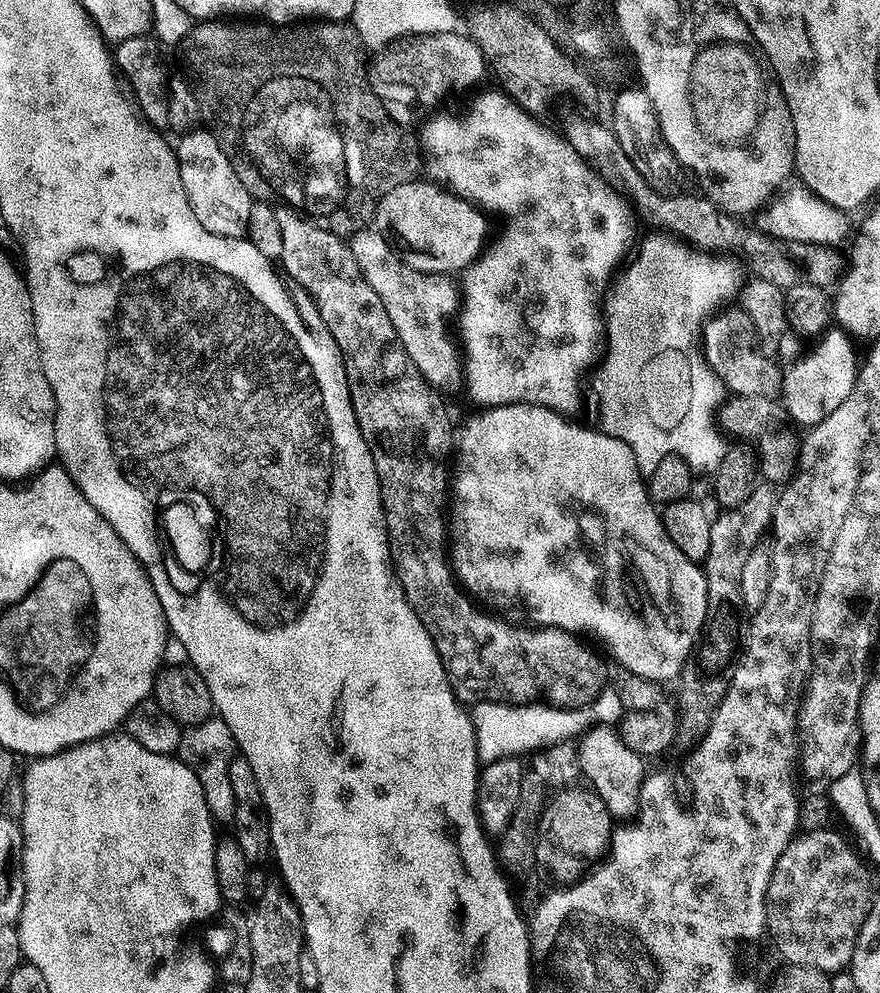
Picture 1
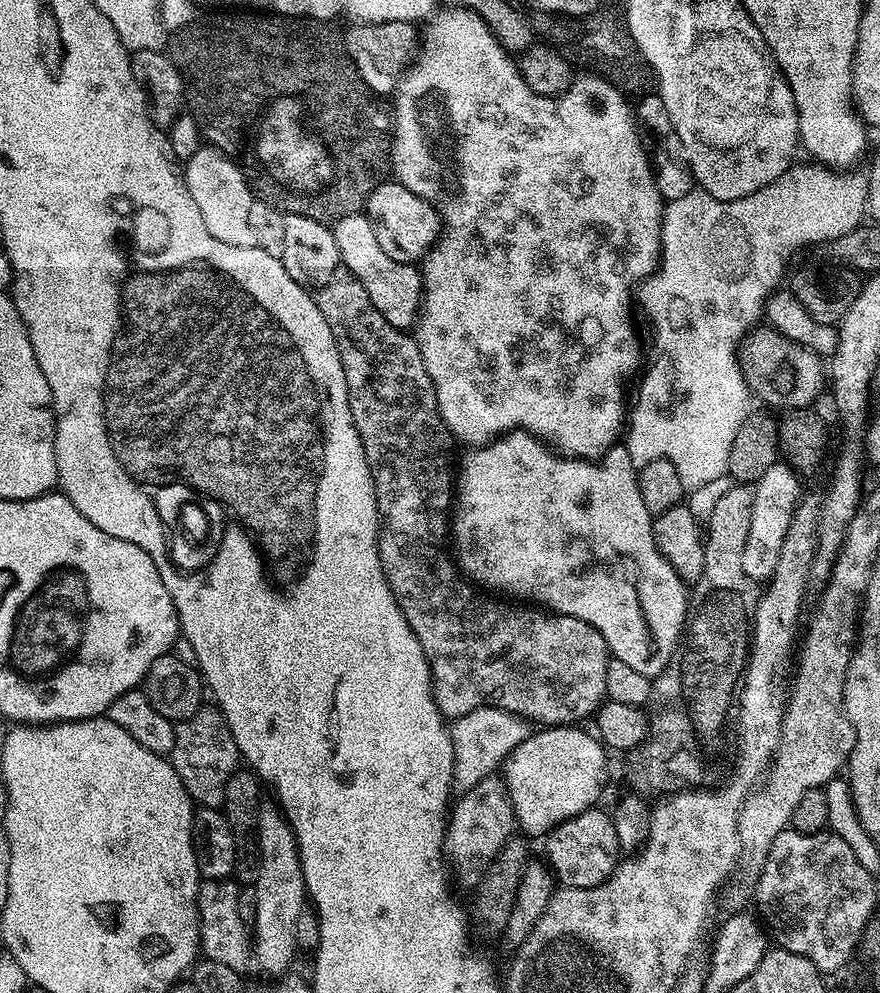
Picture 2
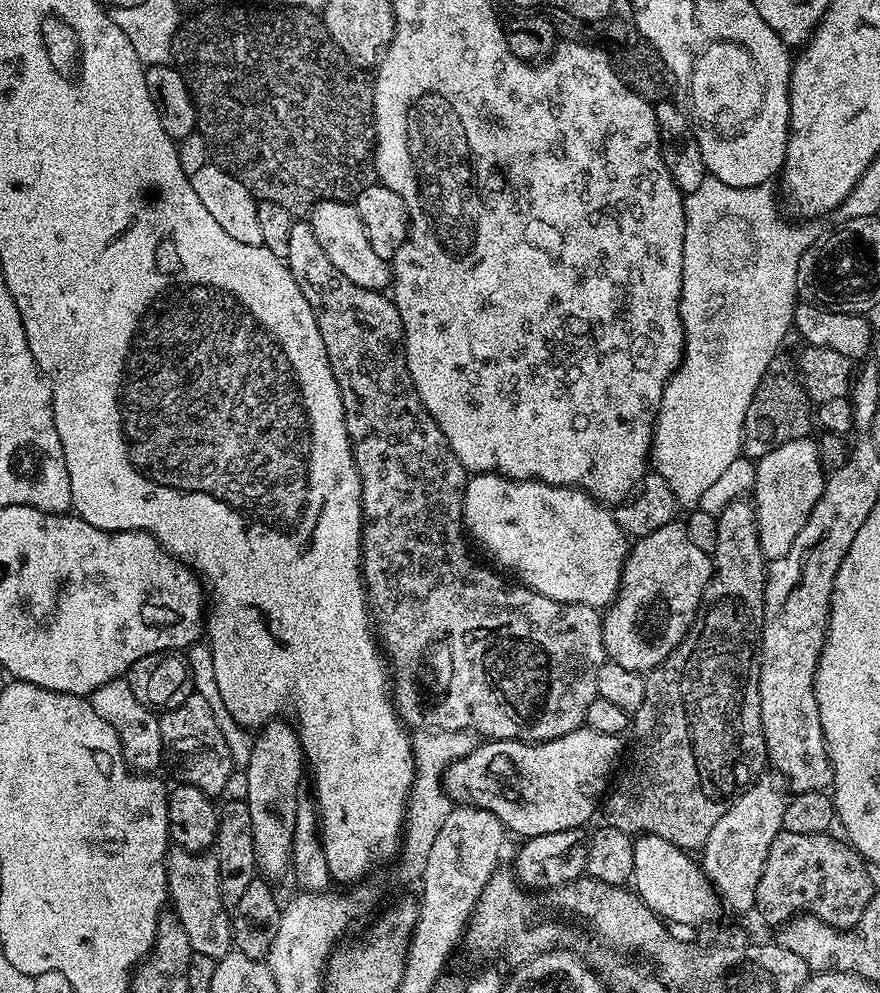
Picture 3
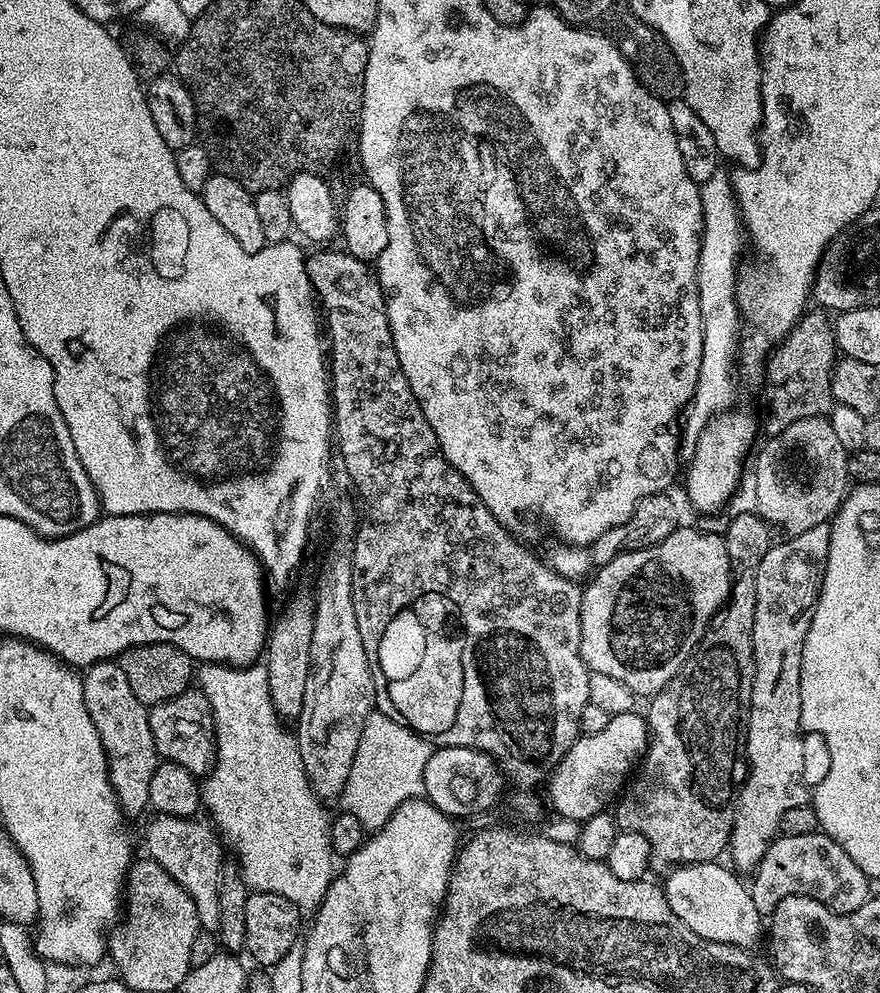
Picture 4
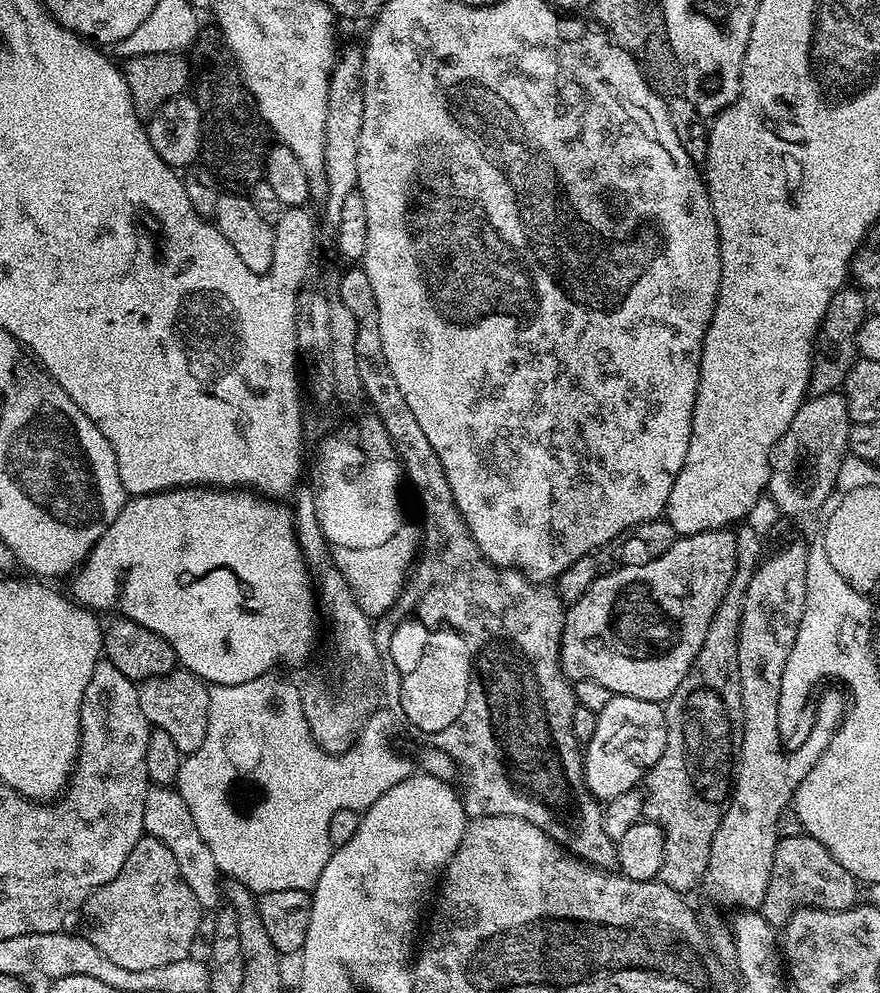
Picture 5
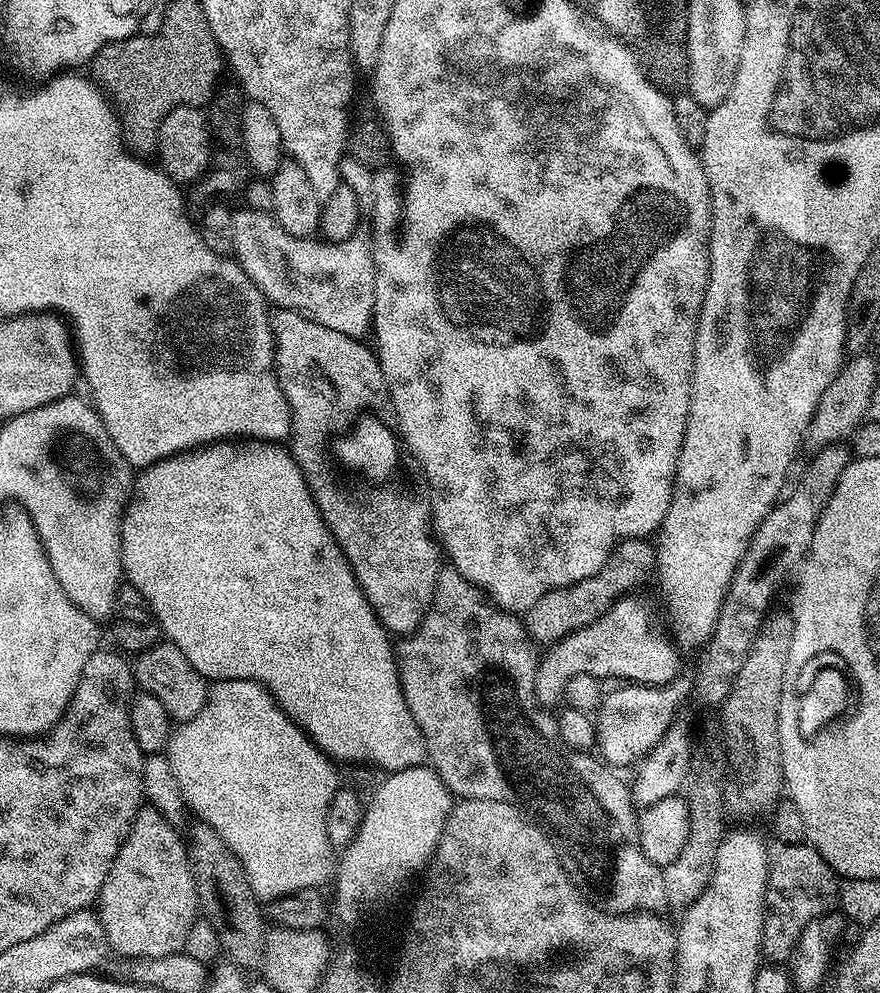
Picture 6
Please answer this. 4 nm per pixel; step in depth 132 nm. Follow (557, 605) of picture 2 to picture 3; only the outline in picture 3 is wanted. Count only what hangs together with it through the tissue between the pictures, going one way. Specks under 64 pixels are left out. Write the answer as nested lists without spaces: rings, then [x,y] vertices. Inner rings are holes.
[[[481,472],[473,475],[464,487],[464,526],[467,535],[484,547],[493,565],[501,564],[496,566],[505,573],[513,572],[516,575],[513,577],[525,588],[554,598],[554,602],[603,610],[620,589],[620,575],[630,547],[629,537],[616,525],[613,509],[582,488],[547,484],[541,480],[510,480],[499,472]]]

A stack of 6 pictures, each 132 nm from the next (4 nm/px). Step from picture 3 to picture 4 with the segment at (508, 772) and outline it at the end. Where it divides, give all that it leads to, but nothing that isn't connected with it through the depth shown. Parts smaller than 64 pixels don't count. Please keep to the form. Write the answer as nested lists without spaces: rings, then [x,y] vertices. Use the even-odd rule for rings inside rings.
[[[633,710],[610,716],[608,725],[601,732],[589,736],[581,735],[572,743],[562,762],[546,781],[548,800],[558,815],[583,822],[594,814],[605,811],[621,795],[630,773],[641,763],[644,753],[648,751],[648,722],[638,713],[639,711]],[[437,747],[430,762],[426,762],[424,796],[450,817],[476,816],[490,811],[499,802],[503,788],[506,788],[506,777],[499,764],[477,748]]]

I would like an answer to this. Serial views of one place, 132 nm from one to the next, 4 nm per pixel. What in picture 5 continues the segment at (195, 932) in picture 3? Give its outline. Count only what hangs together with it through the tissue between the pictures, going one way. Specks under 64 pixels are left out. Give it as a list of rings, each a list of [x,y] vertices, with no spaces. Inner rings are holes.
[[[152,786],[146,794],[146,810],[144,811],[144,831],[147,835],[158,838],[174,859],[178,861],[178,870],[182,870],[182,878],[190,890],[194,890],[194,898],[198,898],[201,909],[216,910],[222,904],[222,873],[214,862],[214,854],[210,854],[210,846],[198,834],[198,826],[194,822],[194,814],[190,814],[190,806],[182,802],[182,794],[172,786]]]

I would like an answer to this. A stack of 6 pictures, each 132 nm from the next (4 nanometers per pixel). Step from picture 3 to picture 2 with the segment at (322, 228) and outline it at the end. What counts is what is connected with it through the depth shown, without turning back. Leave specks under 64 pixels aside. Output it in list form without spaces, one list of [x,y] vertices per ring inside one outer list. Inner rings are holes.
[[[355,212],[342,217],[331,225],[334,242],[338,242],[338,250],[342,254],[342,262],[366,286],[366,294],[378,310],[382,310],[382,318],[390,322],[390,326],[411,329],[415,325],[420,305],[424,298],[424,278],[416,264],[399,264],[378,246],[378,237],[374,235],[374,226],[368,221],[367,215]]]

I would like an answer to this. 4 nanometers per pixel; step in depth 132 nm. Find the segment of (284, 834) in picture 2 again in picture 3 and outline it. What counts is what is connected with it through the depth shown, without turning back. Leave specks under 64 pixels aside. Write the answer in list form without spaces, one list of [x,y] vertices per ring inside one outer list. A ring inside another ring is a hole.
[[[284,718],[269,720],[253,739],[250,758],[243,772],[242,796],[250,810],[250,822],[254,826],[256,863],[265,877],[280,876],[284,871],[289,871],[292,863],[295,812],[302,793],[300,779],[306,773],[304,750],[300,746],[300,737],[295,727],[289,721],[287,724]]]

